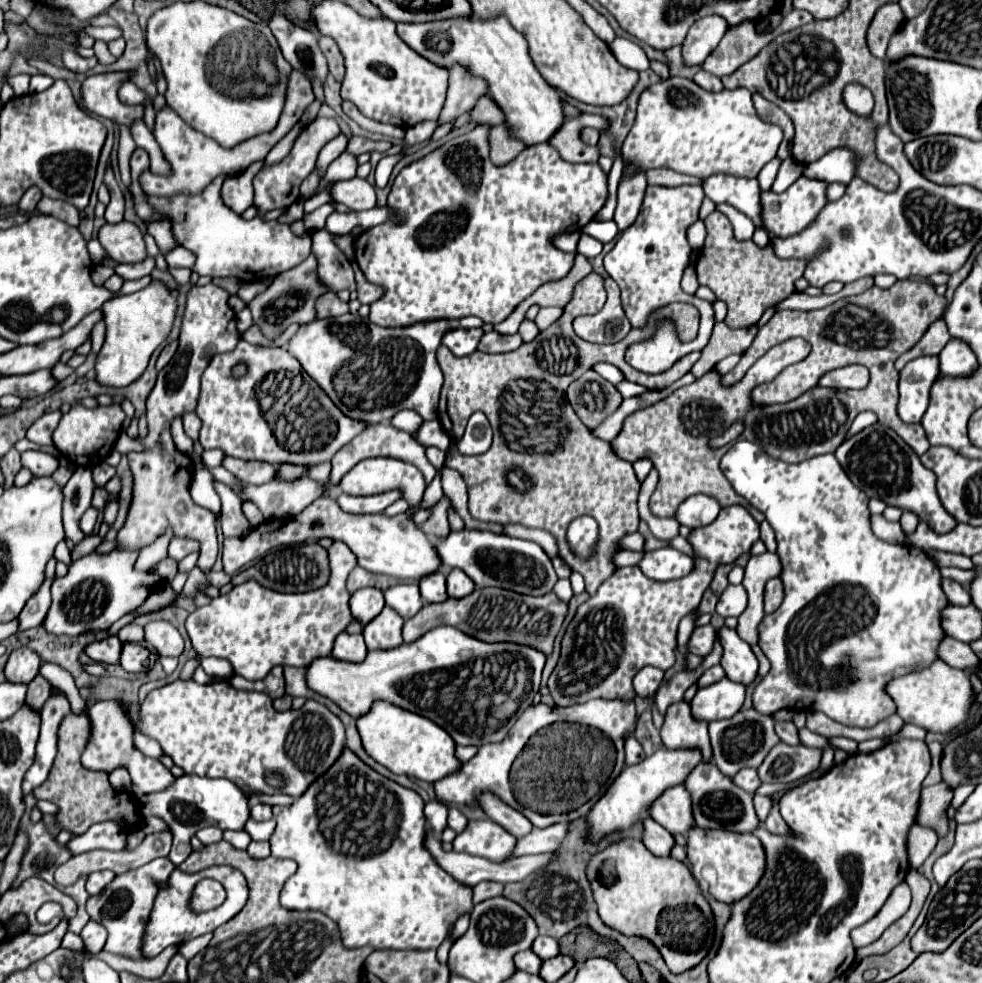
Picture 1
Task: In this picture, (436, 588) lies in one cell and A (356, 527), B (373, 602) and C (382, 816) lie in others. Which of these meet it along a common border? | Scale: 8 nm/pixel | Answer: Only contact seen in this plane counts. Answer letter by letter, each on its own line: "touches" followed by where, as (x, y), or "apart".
A: touches (429, 574)
B: apart
C: apart

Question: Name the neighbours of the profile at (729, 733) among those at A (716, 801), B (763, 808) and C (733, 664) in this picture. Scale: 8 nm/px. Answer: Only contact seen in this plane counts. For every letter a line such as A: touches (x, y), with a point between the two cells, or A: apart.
A: touches (719, 770)
B: apart
C: apart

